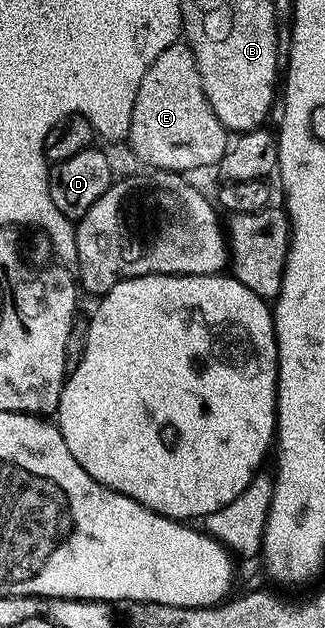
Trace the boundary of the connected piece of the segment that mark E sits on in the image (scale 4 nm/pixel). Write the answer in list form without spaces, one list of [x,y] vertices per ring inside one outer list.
[[[189,45],[168,48],[147,73],[136,101],[129,143],[135,157],[155,171],[190,173],[186,171],[217,168],[226,156],[228,132],[210,107]]]

